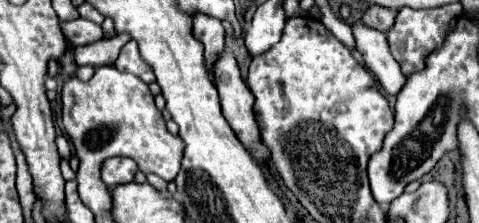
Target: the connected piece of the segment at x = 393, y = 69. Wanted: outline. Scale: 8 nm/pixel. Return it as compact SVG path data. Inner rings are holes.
M361 22L351 24L351 28L353 28L357 50L363 54L365 66L373 72L373 76L385 88L385 92L397 94L405 84L405 76L401 74L399 64L389 52L385 34L377 32L375 28L367 28Z

